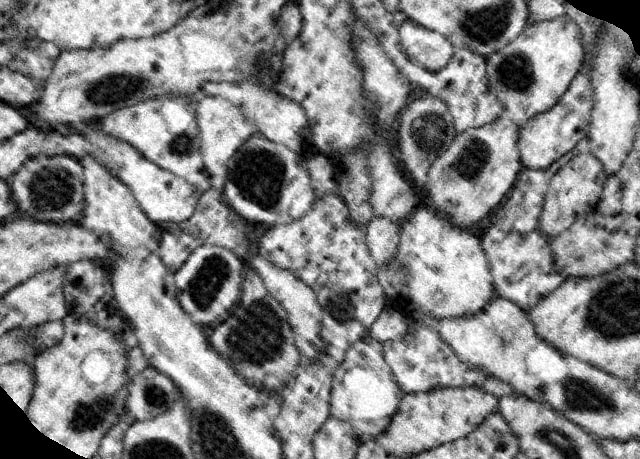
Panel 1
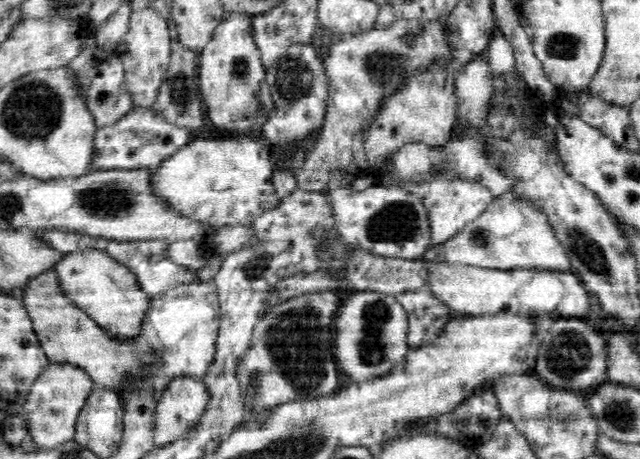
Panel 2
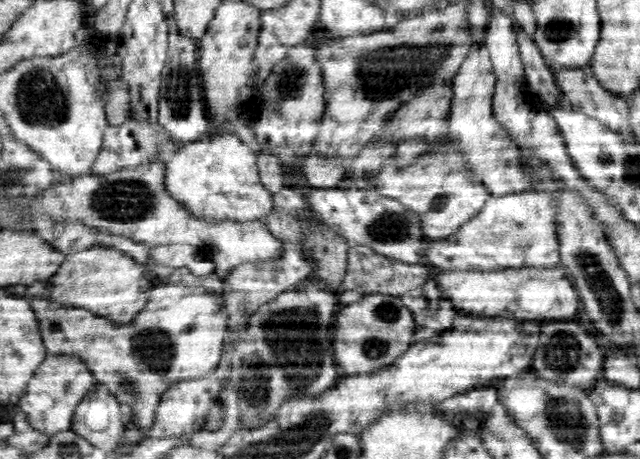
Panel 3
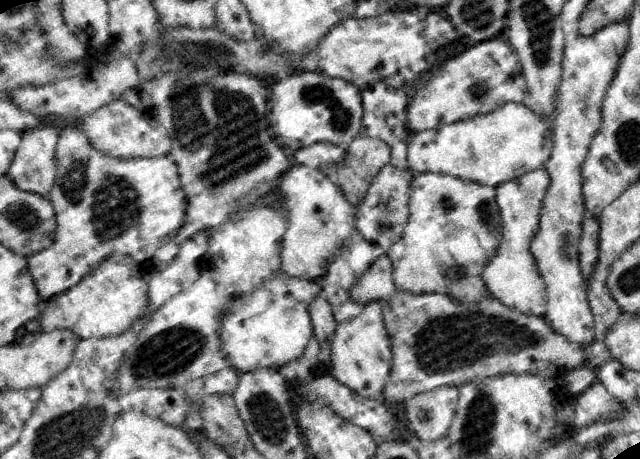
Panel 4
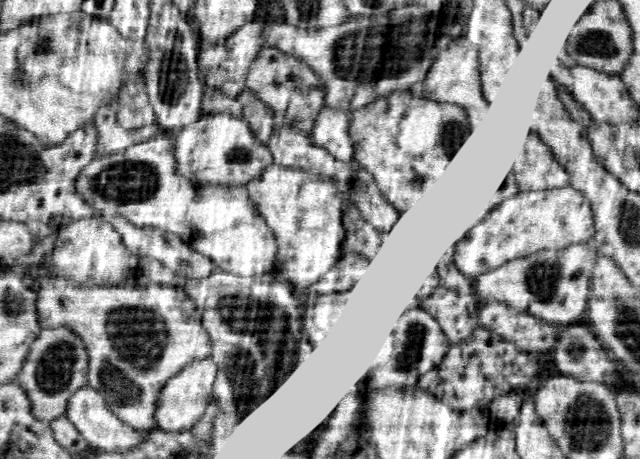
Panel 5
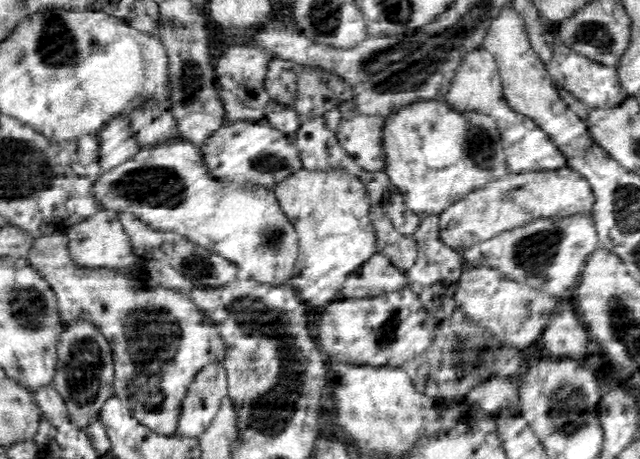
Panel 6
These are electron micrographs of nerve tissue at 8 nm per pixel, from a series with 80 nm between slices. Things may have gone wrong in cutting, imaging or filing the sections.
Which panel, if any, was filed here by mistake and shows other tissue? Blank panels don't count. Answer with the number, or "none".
none

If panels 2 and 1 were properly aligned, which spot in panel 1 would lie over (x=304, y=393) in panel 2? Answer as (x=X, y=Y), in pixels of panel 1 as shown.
(x=234, y=364)

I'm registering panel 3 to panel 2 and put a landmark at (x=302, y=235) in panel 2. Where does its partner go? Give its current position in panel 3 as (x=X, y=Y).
(x=298, y=240)

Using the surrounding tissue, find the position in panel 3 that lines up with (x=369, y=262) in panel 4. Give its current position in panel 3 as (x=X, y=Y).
(x=340, y=187)

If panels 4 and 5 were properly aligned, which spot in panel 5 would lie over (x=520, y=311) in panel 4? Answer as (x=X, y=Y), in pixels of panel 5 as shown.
(x=444, y=52)

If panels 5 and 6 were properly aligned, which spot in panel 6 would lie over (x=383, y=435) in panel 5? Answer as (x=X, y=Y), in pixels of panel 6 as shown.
(x=353, y=424)

